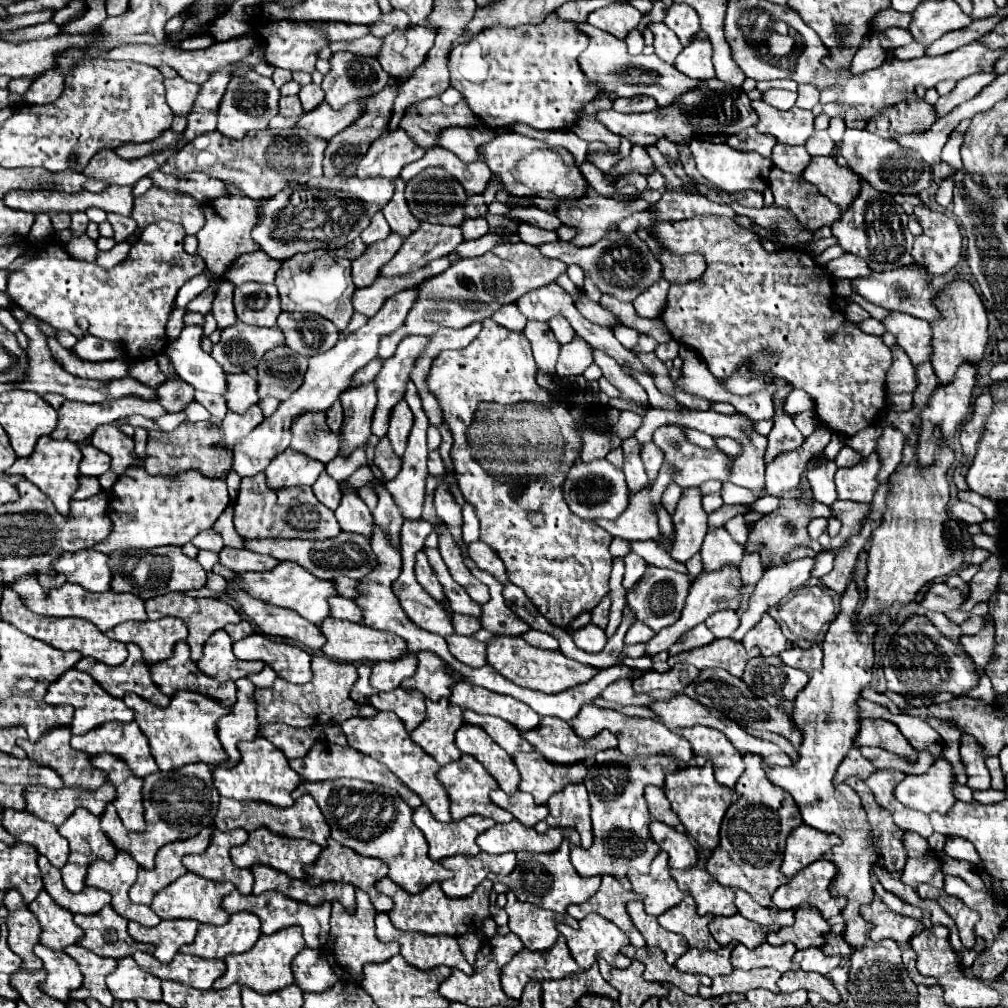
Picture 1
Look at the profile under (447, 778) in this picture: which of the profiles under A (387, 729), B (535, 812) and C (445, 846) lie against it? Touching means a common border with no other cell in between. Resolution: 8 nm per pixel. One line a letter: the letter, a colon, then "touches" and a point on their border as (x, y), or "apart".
A: touches (446, 793)
B: touches (499, 805)
C: touches (478, 815)

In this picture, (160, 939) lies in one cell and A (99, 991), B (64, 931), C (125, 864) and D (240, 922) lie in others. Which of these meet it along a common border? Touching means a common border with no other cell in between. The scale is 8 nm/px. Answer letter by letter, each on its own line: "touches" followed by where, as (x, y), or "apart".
A: apart
B: apart
C: touches (145, 925)
D: touches (192, 940)

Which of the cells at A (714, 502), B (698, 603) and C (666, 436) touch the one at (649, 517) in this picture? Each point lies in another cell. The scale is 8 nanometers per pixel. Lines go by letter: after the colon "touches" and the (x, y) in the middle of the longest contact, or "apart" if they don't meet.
A: apart
B: apart
C: touches (672, 467)

